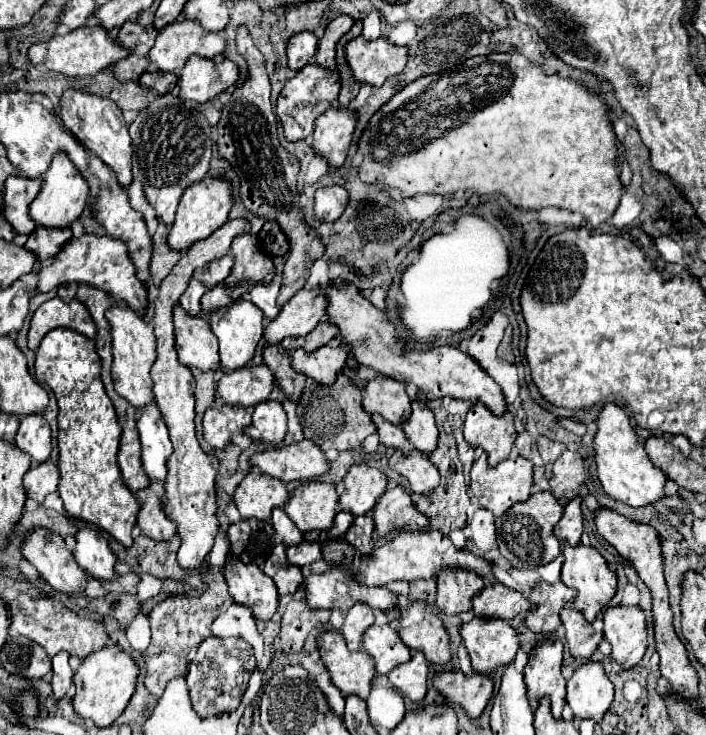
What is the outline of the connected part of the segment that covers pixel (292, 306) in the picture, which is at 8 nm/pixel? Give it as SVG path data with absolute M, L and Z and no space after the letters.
M300 289L268 325L264 333L266 343L278 345L288 335L308 335L320 323L320 319L324 319L326 307L328 297L320 289Z

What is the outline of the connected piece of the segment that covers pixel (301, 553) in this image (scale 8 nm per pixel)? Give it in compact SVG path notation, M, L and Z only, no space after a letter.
M302 541L300 545L288 547L286 553L288 553L288 561L290 561L292 565L298 565L298 567L304 567L304 565L308 565L308 563L312 563L312 561L316 561L316 559L322 557L322 553L320 553L320 543L316 543L316 541L314 541L314 543Z

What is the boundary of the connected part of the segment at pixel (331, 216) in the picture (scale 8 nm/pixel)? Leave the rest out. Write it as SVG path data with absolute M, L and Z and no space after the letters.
M330 185L330 187L322 187L316 191L316 217L320 221L328 221L334 223L346 209L350 197L348 191L342 185Z

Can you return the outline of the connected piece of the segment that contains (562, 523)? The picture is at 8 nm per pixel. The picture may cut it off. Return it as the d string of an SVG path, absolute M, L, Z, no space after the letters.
M574 497L572 501L568 501L568 505L564 507L562 519L554 527L554 535L560 541L566 541L570 545L578 545L580 543L580 535L584 531L584 517L582 517L580 503L582 503L580 497Z

